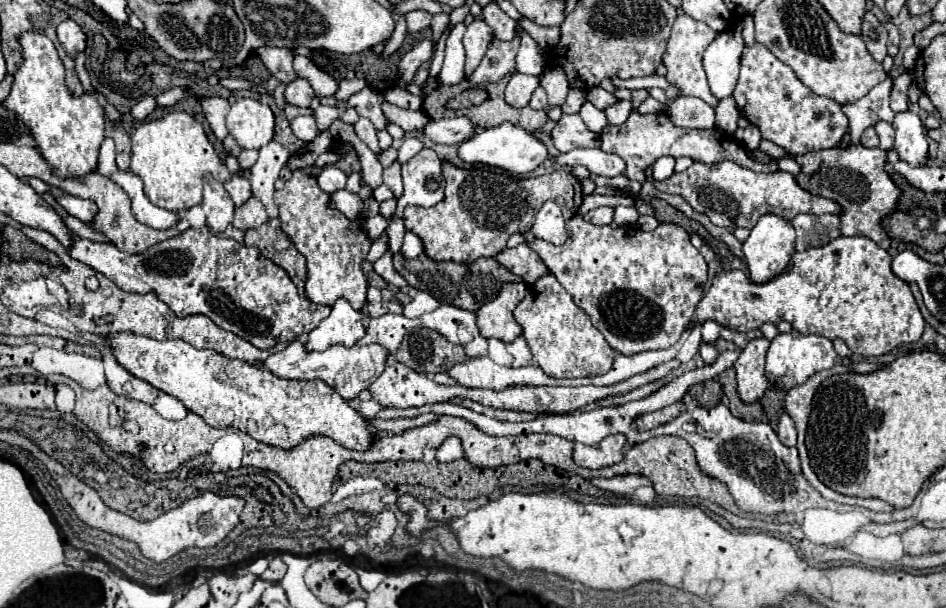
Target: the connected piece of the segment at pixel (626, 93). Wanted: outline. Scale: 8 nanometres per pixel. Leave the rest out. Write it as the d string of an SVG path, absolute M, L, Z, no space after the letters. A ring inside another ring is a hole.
M622 88L614 90L614 94L616 94L618 98L630 98L630 100L634 100L636 104L640 104L640 102L648 96L646 90L622 90Z

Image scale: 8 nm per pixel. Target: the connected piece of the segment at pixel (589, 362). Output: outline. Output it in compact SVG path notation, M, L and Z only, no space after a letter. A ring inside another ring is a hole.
M546 274L536 284L528 288L528 296L514 309L514 317L524 330L524 338L532 350L532 356L536 358L538 366L552 378L578 378L578 376L600 376L606 374L608 368L614 362L614 350L608 346L604 336L598 328L592 326L588 314L578 308L572 300L572 296L564 290L564 286L552 276Z

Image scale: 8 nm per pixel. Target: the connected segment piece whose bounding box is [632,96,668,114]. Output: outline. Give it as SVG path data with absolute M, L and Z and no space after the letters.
M648 96L640 106L632 108L632 112L638 112L638 114L664 114L666 108L668 108L668 106L656 102L652 96Z

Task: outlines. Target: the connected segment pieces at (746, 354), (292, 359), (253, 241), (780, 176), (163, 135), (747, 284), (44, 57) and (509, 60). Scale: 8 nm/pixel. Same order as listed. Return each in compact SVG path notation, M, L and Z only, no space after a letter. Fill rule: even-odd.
M754 338L742 350L738 360L734 362L736 382L738 382L738 396L744 404L758 402L768 388L768 380L764 376L764 358L770 340Z
M294 340L284 350L268 356L262 362L262 366L268 368L278 378L286 378L286 380L314 380L314 378L320 378L328 386L332 386L342 398L352 400L362 390L366 390L368 384L372 384L372 380L376 380L376 376L380 376L380 372L384 370L384 364L386 364L386 356L388 354L384 352L384 348L380 348L380 344L370 344L370 346L354 344L350 348L332 346L324 352L304 352L304 344Z
M268 220L260 228L252 228L244 238L246 246L256 246L260 254L280 268L284 268L290 280L296 284L298 294L304 298L304 282L306 282L306 258L296 250L296 246L288 240L284 230L280 228L280 220Z
M694 162L688 170L680 174L672 174L670 178L662 182L652 180L652 170L648 168L646 172L648 180L660 190L668 194L678 194L682 196L696 212L702 212L710 218L714 226L722 228L754 228L756 220L762 214L776 214L784 220L792 220L794 216L808 212L808 214L842 214L840 204L836 204L830 198L814 196L806 190L802 190L796 182L796 178L788 172L774 172L774 174L758 174L752 170L746 170L738 166L736 162L720 162L720 164L700 164Z
M170 112L162 120L144 122L132 134L130 170L142 178L148 200L172 212L182 212L202 202L202 182L206 174L212 174L218 182L232 178L228 168L214 152L202 124L186 112Z
M838 236L826 246L794 252L792 268L786 274L776 276L764 284L750 282L750 278L742 270L720 272L714 276L712 286L696 304L696 312L688 328L700 326L706 320L714 320L720 326L730 328L732 332L748 332L760 328L766 322L778 324L780 320L786 320L800 334L820 334L826 336L828 340L842 338L854 356L862 356L862 358L882 356L904 342L918 342L926 326L908 284L896 278L890 264L892 264L892 256L872 240L864 236L852 236L852 238Z
M26 32L26 34L20 36L20 44L22 44L24 62L18 68L18 72L14 74L12 92L6 98L4 106L12 108L24 120L24 124L28 124L40 154L48 160L48 164L52 166L52 170L58 176L84 176L88 172L94 172L96 170L98 148L100 148L100 142L104 140L104 108L98 104L96 94L82 94L80 98L74 98L68 92L68 88L64 84L62 60L58 58L58 52L56 52L54 44L44 34Z
M516 30L514 40L510 40L510 42L492 40L480 66L468 76L468 82L488 84L488 82L498 82L504 76L514 74L516 72L516 60L514 58L516 58L518 46L520 46L520 32L518 30Z

